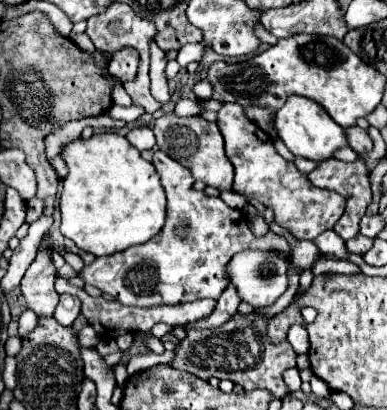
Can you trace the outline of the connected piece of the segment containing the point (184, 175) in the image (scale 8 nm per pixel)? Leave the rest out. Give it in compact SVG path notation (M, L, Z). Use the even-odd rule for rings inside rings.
M156 151L152 165L156 167L156 171L162 179L162 187L164 187L166 197L168 197L168 211L166 211L168 217L166 217L162 231L156 237L152 237L148 243L134 245L134 247L128 247L126 251L94 259L94 263L86 265L84 271L80 273L80 277L86 283L98 287L102 293L112 295L116 301L120 301L124 305L134 305L134 307L152 307L152 305L160 305L160 303L176 305L176 303L196 301L196 299L202 299L202 297L218 299L220 293L224 291L224 287L228 285L226 265L240 251L246 251L246 249L276 249L278 253L284 253L284 257L290 257L290 245L284 237L278 237L272 231L268 231L264 237L254 237L254 233L250 231L250 227L246 223L244 213L242 211L238 213L238 209L228 207L220 197L208 197L204 191L196 191L192 187L194 179L192 179L190 169L180 165L176 159L168 157L164 151ZM180 221L188 221L188 237L184 237L184 239L176 233L176 225Z

